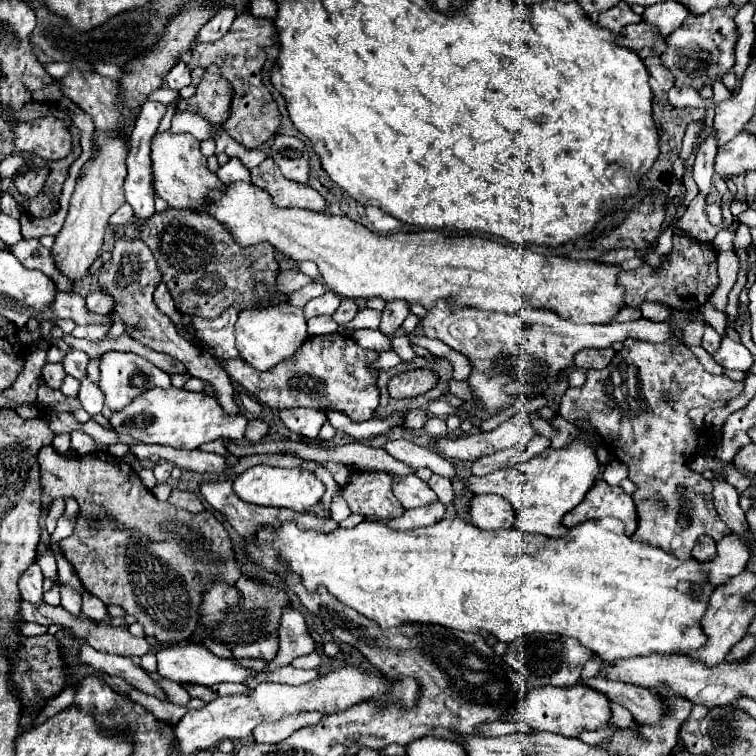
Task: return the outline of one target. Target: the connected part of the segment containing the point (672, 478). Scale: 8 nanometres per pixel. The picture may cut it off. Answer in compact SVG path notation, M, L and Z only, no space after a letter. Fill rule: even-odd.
M626 338L622 352L616 352L612 364L602 370L588 370L586 382L580 388L566 390L558 414L568 422L574 422L578 418L588 420L596 428L604 444L616 454L616 458L628 466L628 478L636 484L632 498L636 502L638 512L638 530L632 540L662 548L668 554L672 552L672 556L676 556L678 560L688 560L692 556L692 546L700 536L706 534L718 542L724 534L730 532L730 528L720 520L720 516L716 516L710 494L712 484L700 474L688 470L686 466L688 458L710 446L710 440L698 430L694 430L688 412L698 406L710 406L716 400L728 402L736 398L742 388L742 382L734 382L728 376L714 376L706 372L698 358L690 352L690 348L686 348L676 338L668 338L660 344ZM666 392L672 394L672 400L668 400L668 404L664 404Z

